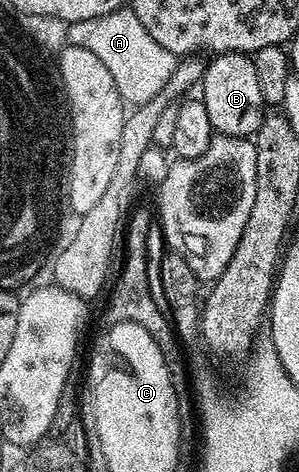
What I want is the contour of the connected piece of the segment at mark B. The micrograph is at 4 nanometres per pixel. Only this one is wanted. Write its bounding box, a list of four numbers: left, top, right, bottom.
[199,53,267,137]

